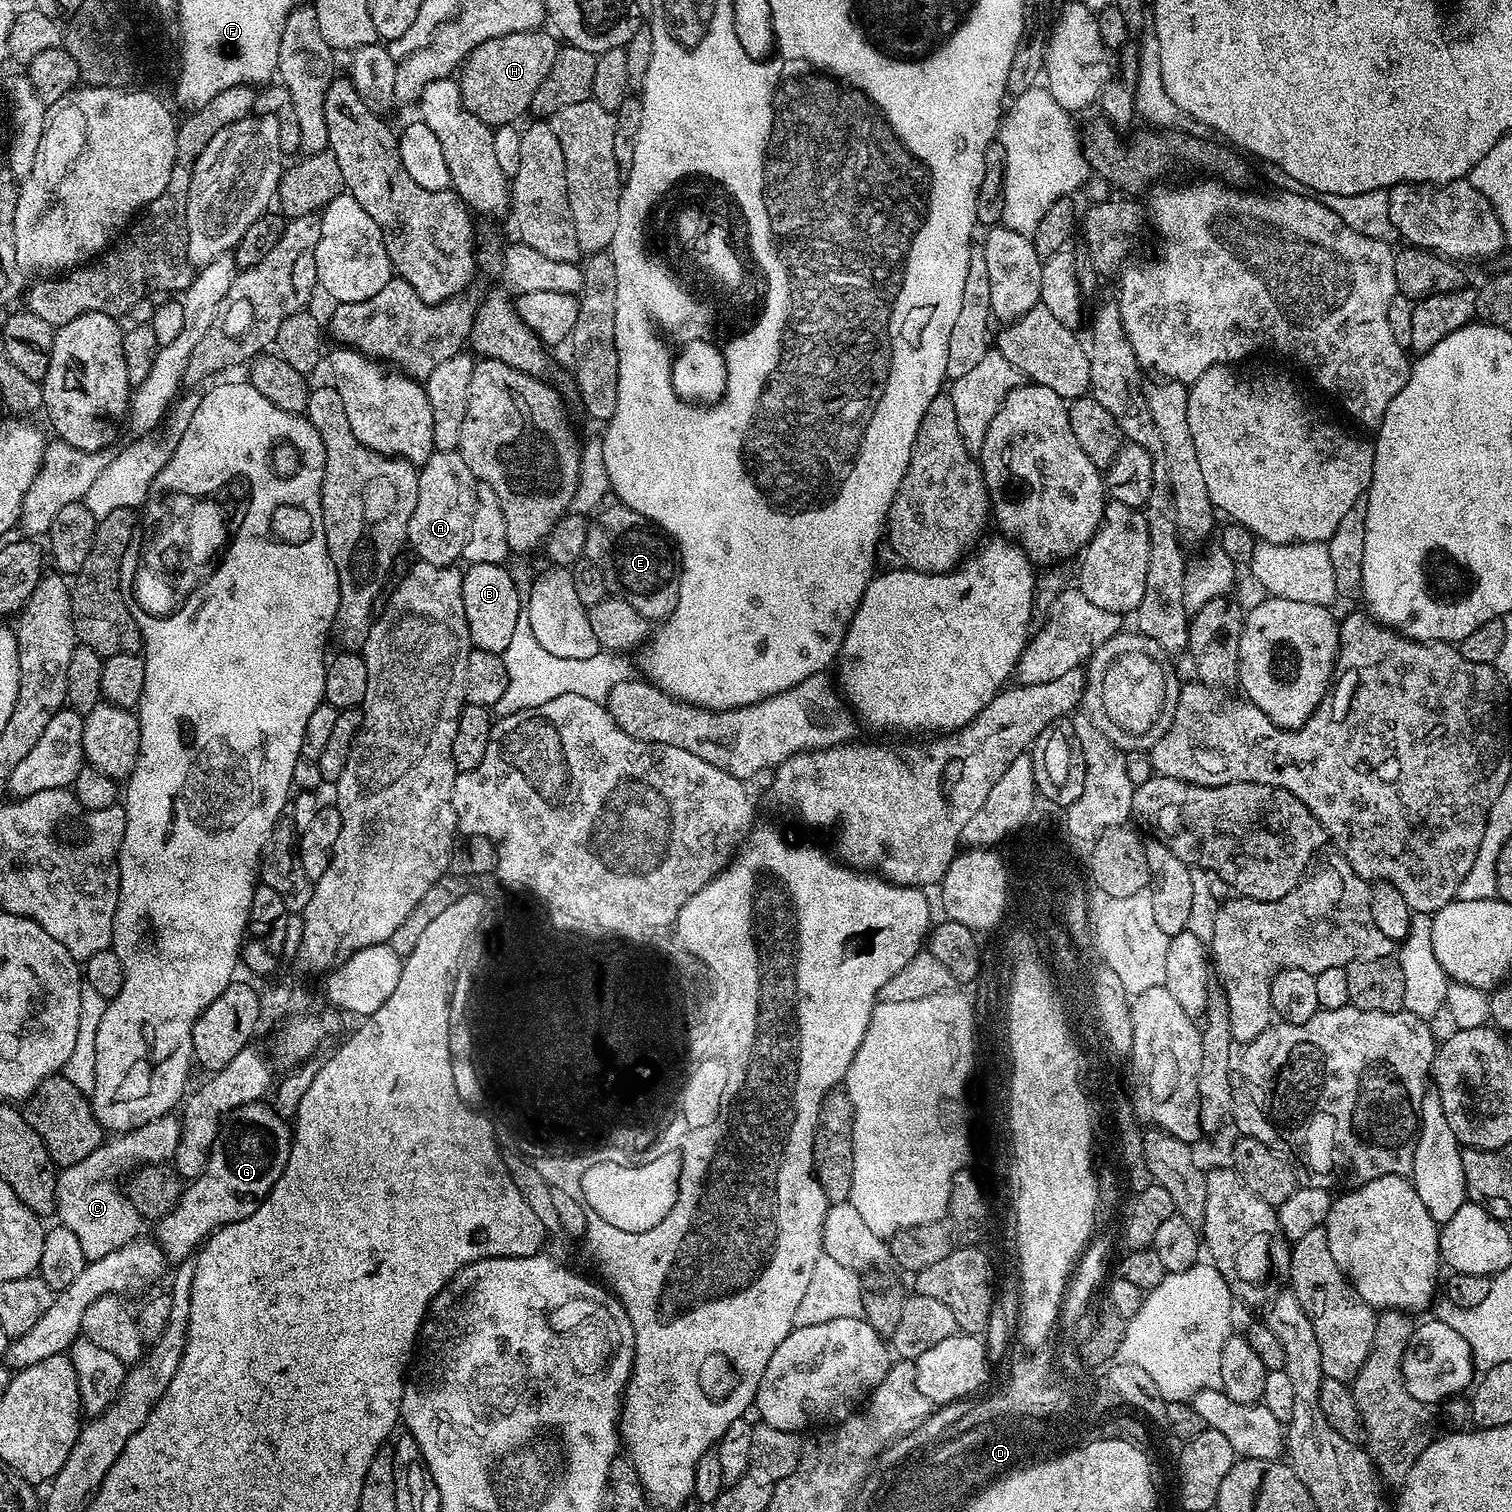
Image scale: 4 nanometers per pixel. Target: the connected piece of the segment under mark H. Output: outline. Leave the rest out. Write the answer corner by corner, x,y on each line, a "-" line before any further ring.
544,31
502,34
482,42
468,55
459,69
458,83
462,102
474,118
489,126
512,124
531,109
534,90
550,74
558,51
557,37
551,31

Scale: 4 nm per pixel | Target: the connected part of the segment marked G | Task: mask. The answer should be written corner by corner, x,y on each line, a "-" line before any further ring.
268,1102
243,1104
228,1113
221,1123
218,1146
212,1149
204,1175
196,1177
185,1187
176,1205
169,1208
167,1214
161,1216
155,1225
157,1228
154,1239
164,1252
165,1261
179,1262
189,1259
217,1228
254,1214
256,1207
271,1194
272,1187
286,1170
286,1162
292,1149
292,1133
289,1121

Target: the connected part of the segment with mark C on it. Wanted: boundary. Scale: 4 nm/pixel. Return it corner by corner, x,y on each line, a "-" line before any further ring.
172,1114
159,1116
138,1128
132,1129
130,1132
113,1135
108,1138
112,1140
105,1139
98,1145
94,1154
82,1158
82,1162
75,1165
74,1170
69,1171
72,1172
69,1176
57,1175
55,1215
58,1217
59,1223
64,1224
66,1230
70,1230
78,1238
85,1261
91,1262
106,1258
106,1254
131,1244
141,1235
140,1224
142,1225
142,1218
138,1214
138,1210
134,1210
134,1206
128,1201
128,1197
124,1195
121,1185
119,1183
115,1184
116,1168
124,1168
127,1164
143,1166
146,1164
164,1164
171,1161
175,1157
180,1141
180,1120
174,1117
175,1115

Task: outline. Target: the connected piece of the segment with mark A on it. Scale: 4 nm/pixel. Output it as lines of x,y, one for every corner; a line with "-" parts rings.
433,451
431,458
421,465
418,501
410,516
408,544
416,548
417,557
423,563
445,568
463,557
470,522
474,522
477,487
476,476
470,466
462,462
459,451

